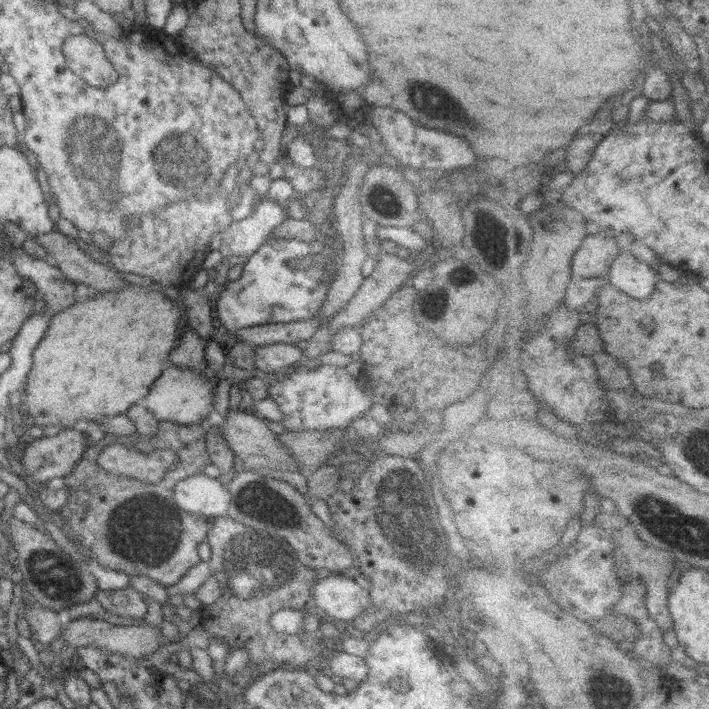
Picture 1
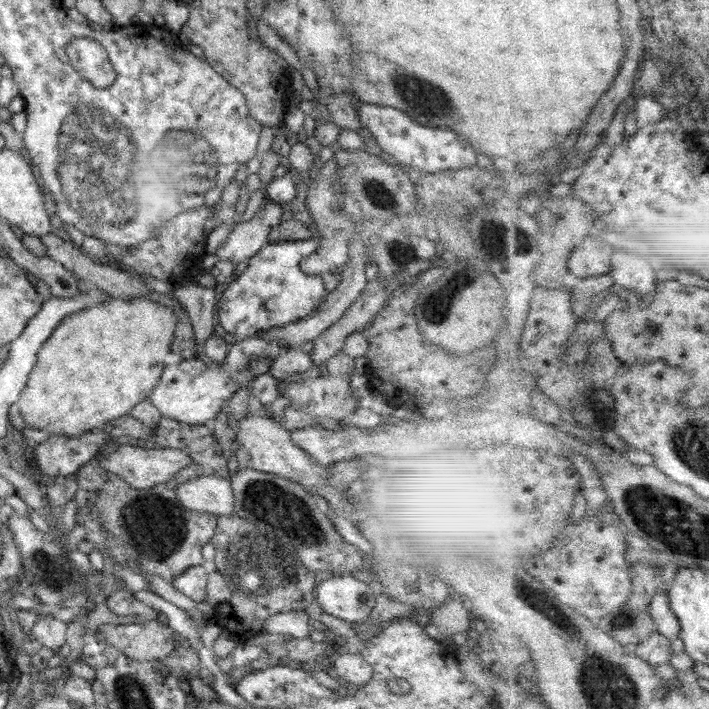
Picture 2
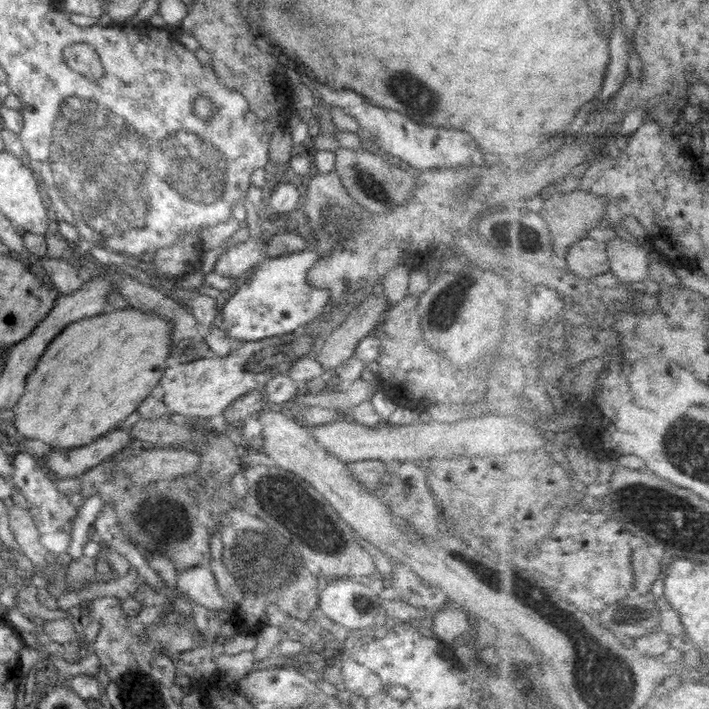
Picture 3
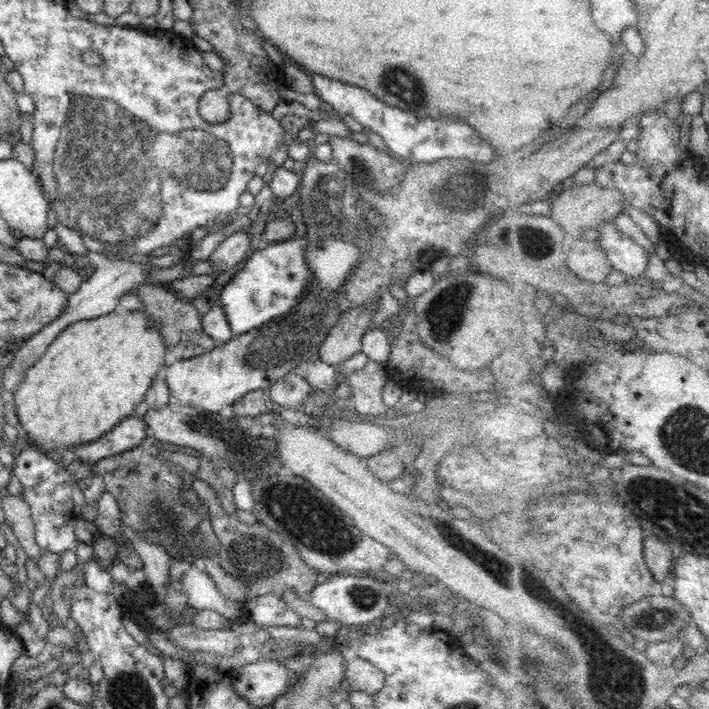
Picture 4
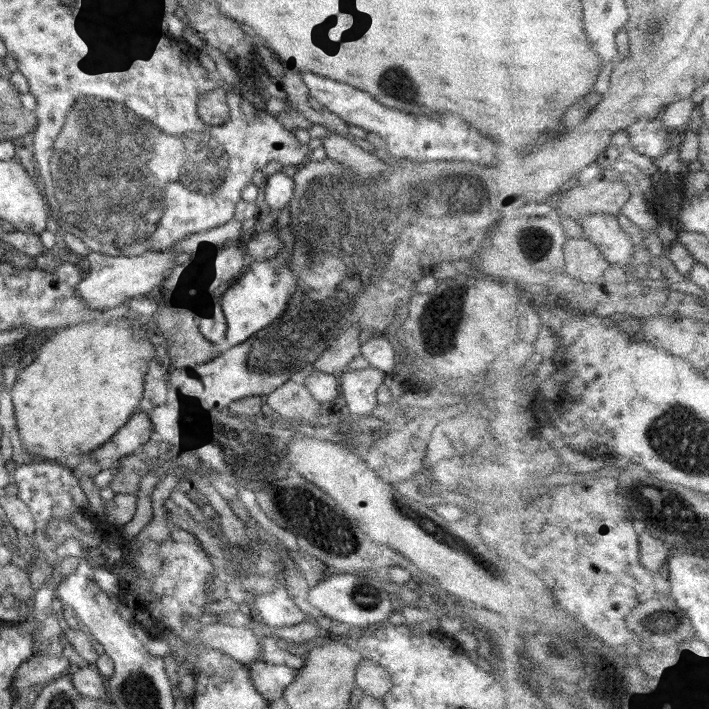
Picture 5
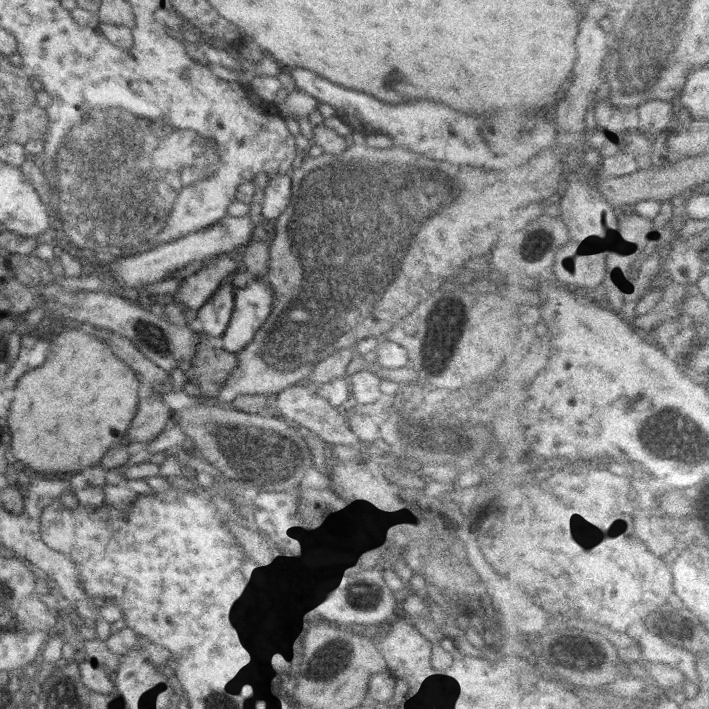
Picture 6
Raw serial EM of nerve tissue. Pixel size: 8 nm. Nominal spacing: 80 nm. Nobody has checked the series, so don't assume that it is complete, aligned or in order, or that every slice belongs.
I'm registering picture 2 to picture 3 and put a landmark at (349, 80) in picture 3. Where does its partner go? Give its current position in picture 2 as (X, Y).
(346, 77)

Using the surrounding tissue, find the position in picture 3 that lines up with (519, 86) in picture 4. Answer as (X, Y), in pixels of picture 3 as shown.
(516, 95)

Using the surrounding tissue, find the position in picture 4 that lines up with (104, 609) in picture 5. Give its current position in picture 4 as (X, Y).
(98, 611)

